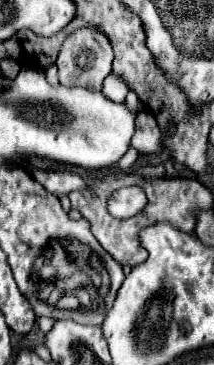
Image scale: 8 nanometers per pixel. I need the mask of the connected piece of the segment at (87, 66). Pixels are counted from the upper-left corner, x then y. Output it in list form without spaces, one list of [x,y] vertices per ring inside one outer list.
[[[78,29],[76,33],[72,33],[62,43],[60,55],[56,59],[56,67],[58,67],[60,85],[84,87],[84,89],[90,89],[90,91],[100,91],[102,81],[112,71],[112,49],[110,49],[108,37],[102,35],[102,33],[96,33],[96,29]]]

